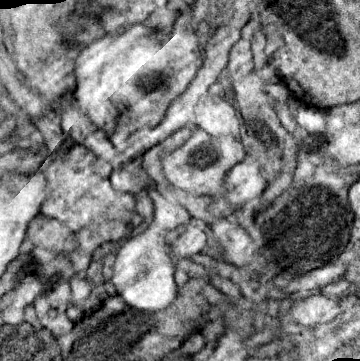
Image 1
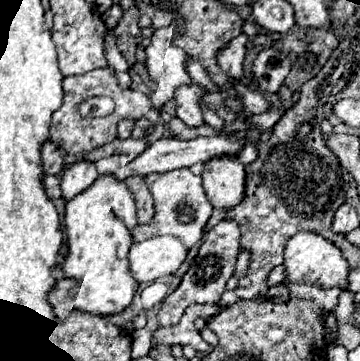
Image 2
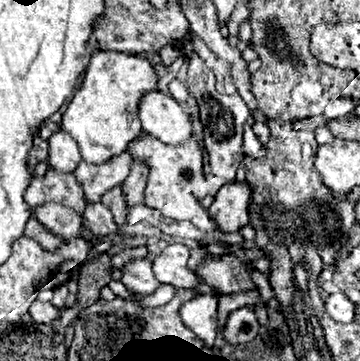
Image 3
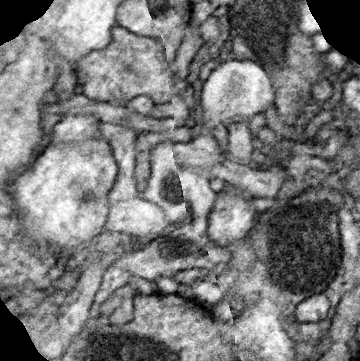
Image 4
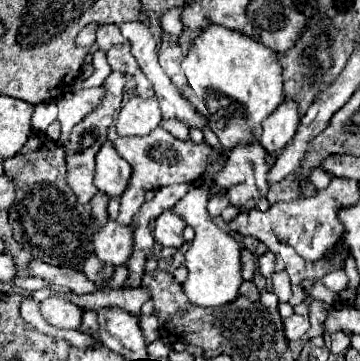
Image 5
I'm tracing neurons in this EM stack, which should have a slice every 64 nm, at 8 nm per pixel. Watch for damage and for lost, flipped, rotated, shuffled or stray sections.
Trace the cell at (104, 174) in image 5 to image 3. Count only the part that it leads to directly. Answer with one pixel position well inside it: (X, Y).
(231, 208)

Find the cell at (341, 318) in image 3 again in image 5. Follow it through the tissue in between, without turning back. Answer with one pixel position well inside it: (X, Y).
(60, 314)

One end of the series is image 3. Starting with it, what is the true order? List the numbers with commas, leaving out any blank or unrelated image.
3, 2, 4, 1, 5

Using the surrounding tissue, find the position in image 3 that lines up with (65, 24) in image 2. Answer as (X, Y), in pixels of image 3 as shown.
(3, 286)

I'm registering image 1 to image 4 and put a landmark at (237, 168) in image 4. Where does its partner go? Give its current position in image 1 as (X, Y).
(204, 227)

